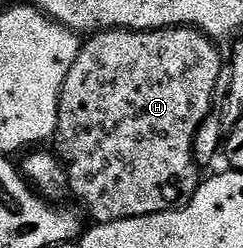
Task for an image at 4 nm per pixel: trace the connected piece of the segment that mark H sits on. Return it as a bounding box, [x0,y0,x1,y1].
[53,27,225,223]

